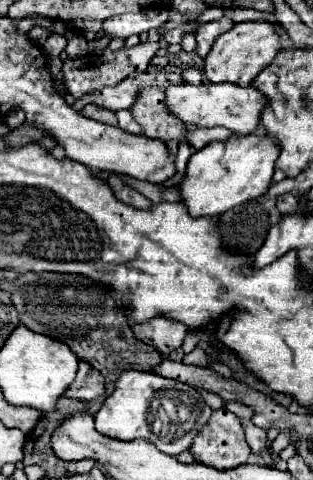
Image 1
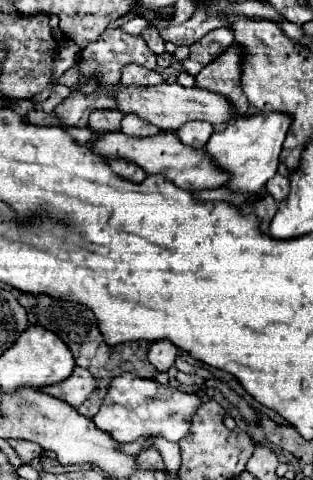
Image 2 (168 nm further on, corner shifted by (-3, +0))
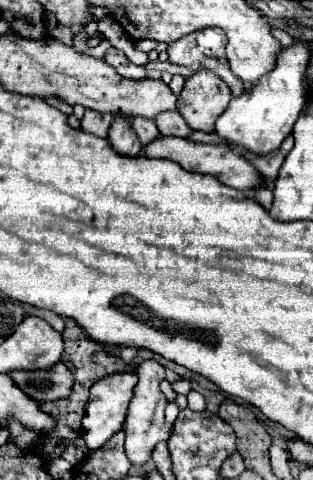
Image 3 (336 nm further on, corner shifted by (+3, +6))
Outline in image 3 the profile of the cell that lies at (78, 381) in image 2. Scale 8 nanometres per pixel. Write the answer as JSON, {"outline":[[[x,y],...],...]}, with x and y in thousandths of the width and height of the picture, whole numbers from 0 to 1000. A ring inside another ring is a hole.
{"outline":[[[182,754],[169,767],[150,771],[105,771],[105,775],[29,775],[42,796],[67,804],[99,829],[125,838],[195,833],[233,817],[233,775]]]}

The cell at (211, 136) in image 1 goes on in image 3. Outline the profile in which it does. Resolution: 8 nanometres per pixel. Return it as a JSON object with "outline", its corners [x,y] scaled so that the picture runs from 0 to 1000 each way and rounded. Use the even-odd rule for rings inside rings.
{"outline":[[[565,229],[527,233],[495,250],[508,275],[521,283],[578,283],[578,288],[604,288],[610,283],[610,267],[597,263],[597,254],[578,246],[578,238]]]}

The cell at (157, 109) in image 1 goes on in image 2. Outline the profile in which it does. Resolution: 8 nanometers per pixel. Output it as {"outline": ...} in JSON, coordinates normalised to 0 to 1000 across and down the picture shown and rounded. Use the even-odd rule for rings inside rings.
{"outline":[[[406,133],[399,142],[387,142],[387,175],[393,179],[419,179],[419,175],[489,179],[508,171],[521,171],[521,163],[495,146],[470,146],[438,133]]]}

